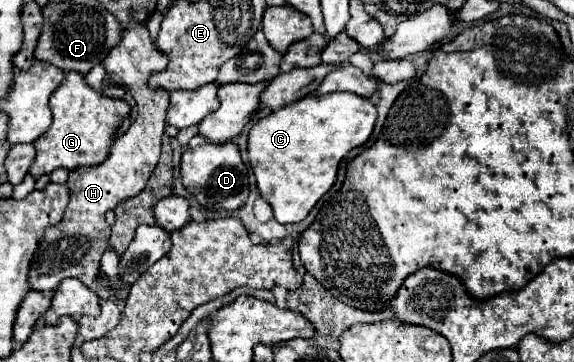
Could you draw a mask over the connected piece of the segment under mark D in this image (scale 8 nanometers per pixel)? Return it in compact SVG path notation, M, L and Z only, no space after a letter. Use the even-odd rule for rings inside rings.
M194 136L184 148L180 174L186 190L206 208L206 210L236 210L248 198L248 170L242 162L240 148L234 142L210 142L204 136Z

